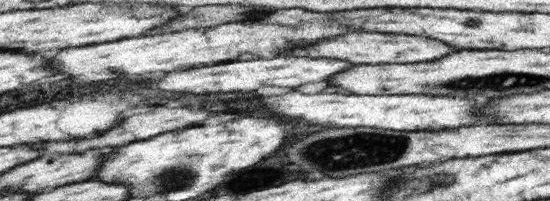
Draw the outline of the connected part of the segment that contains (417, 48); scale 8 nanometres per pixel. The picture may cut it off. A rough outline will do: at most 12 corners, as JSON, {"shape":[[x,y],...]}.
{"shape":[[350,31],[291,55],[425,63],[455,47],[417,35]]}

